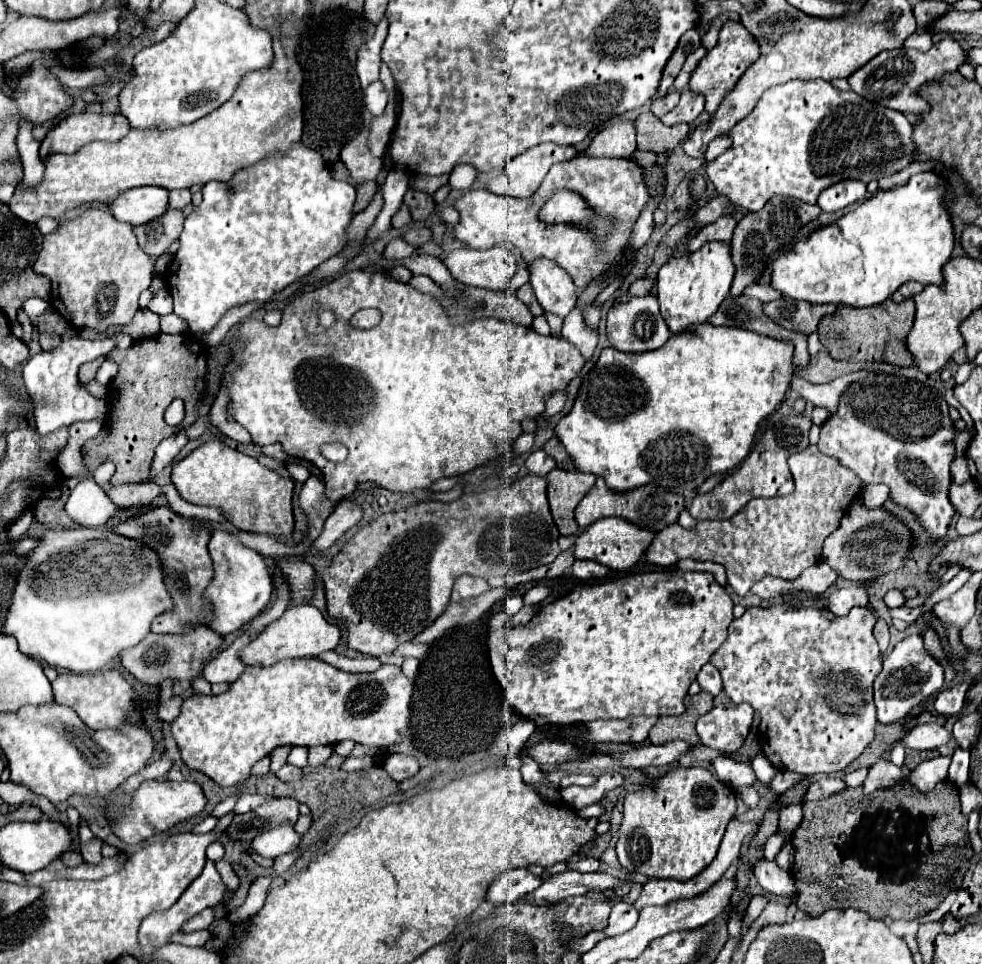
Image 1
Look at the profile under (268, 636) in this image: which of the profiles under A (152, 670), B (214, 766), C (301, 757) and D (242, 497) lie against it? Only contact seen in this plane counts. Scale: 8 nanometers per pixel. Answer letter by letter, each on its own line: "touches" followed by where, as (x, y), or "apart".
A: apart
B: touches (282, 660)
C: apart
D: apart

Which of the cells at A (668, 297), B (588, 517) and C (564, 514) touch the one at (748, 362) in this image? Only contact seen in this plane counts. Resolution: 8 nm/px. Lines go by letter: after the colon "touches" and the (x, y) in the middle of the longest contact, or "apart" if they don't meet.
A: touches (690, 332)
B: touches (638, 487)
C: touches (587, 472)

